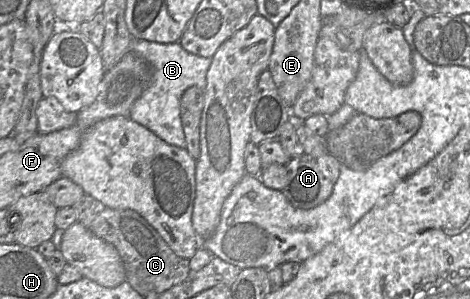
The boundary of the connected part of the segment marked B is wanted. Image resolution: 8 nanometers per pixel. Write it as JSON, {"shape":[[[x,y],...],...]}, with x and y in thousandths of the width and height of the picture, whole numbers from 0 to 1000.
{"shape":[[[281,130],[277,171],[304,197],[321,227],[321,271],[285,341],[274,391],[311,425],[355,482],[396,498],[396,468],[383,395],[383,341],[394,301],[417,288],[438,294],[438,251],[451,194],[426,191],[394,171],[381,140],[334,144]]]}

